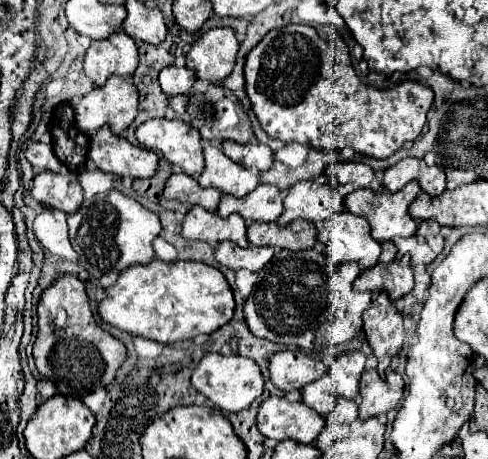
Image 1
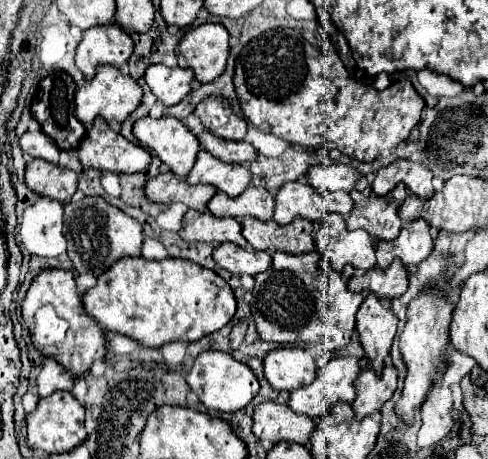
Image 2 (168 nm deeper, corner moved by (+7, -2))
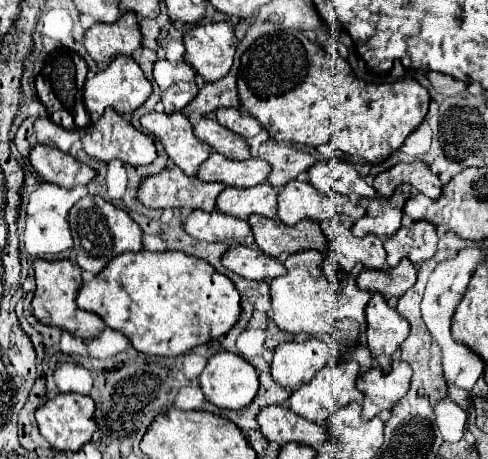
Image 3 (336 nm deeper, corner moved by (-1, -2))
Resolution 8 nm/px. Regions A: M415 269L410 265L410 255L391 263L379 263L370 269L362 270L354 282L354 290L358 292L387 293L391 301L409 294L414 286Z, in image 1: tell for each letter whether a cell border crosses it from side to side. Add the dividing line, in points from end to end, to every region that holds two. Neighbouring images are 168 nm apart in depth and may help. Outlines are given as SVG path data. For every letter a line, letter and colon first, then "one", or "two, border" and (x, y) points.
A: one

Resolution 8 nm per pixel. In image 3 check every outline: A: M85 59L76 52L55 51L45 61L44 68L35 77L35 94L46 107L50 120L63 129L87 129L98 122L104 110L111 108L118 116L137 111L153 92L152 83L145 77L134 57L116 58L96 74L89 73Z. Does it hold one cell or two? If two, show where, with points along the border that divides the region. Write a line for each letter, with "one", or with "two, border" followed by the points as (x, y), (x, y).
A: two, border (90, 74), (84, 80), (82, 102), (91, 123)

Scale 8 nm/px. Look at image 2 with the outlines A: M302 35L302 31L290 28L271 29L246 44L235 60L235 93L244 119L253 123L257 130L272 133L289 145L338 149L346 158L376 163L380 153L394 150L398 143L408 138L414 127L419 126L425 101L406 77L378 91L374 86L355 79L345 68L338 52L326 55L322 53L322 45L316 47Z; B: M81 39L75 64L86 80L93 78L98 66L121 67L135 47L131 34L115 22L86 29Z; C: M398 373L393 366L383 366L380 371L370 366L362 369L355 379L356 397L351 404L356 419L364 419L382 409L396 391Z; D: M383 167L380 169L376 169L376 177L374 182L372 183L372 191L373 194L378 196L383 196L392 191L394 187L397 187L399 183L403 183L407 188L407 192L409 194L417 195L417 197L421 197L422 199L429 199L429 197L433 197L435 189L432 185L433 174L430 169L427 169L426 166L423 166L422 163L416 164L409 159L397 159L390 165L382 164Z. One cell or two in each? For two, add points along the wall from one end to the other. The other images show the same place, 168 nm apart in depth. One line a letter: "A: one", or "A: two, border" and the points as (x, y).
A: one
B: one
C: one
D: one

